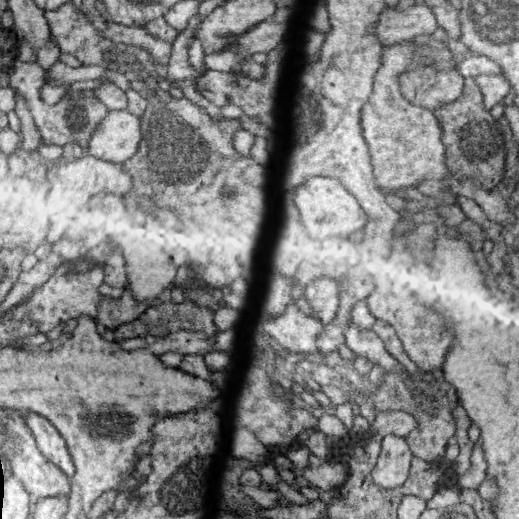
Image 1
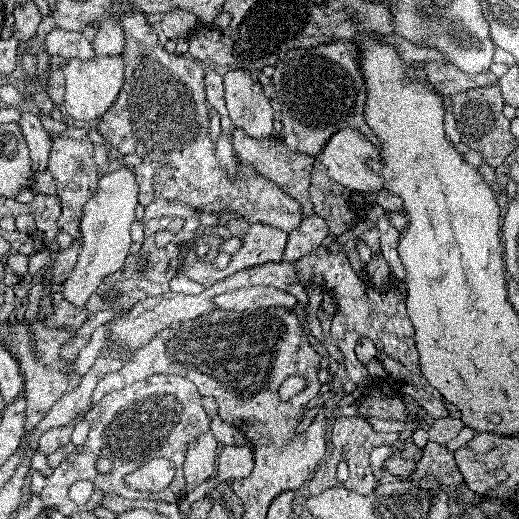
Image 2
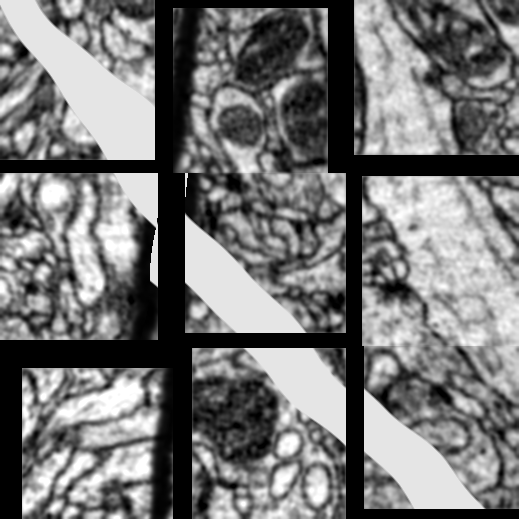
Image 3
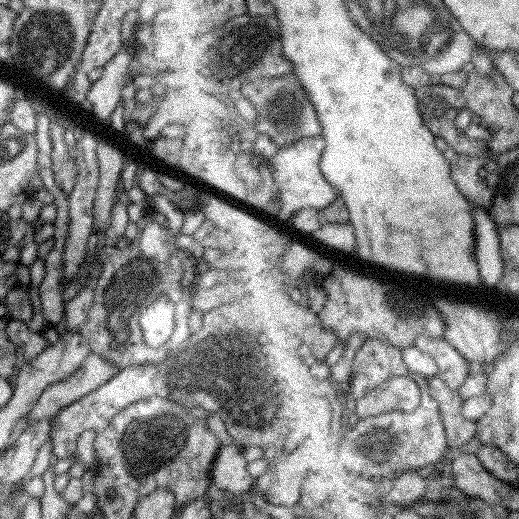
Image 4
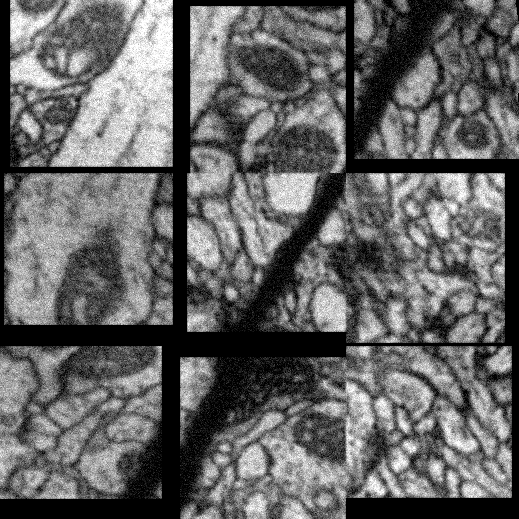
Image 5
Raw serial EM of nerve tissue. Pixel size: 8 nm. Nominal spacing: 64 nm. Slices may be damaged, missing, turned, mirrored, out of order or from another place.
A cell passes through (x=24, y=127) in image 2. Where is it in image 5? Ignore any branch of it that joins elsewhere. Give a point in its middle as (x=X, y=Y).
(x=469, y=99)

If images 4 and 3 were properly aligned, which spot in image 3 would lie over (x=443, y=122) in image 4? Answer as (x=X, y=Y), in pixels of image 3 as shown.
(x=478, y=133)

